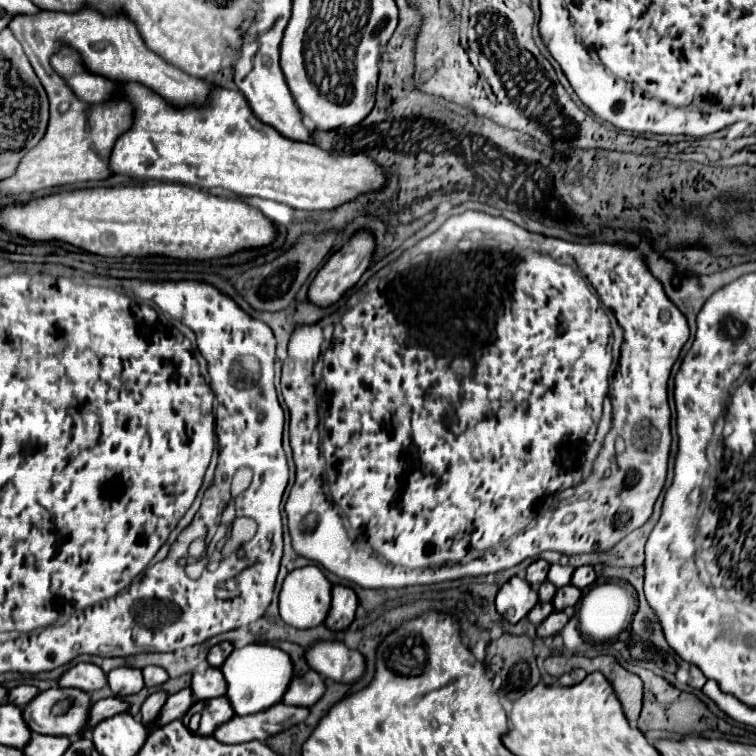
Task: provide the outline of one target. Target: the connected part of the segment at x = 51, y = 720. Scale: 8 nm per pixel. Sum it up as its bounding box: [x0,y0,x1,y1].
[23,688,91,736]

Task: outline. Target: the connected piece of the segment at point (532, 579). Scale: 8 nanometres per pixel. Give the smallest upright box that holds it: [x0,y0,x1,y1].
[525,560,549,586]

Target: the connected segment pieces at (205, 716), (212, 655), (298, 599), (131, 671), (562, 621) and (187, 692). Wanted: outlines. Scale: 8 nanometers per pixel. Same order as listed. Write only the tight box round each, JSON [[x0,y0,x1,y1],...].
[[193,696,235,736],[207,642,233,668],[279,564,331,630],[109,666,145,698],[537,612,569,638],[163,688,195,724]]

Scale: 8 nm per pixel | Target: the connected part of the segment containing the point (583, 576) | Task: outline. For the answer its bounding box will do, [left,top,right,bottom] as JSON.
[571,566,595,588]

